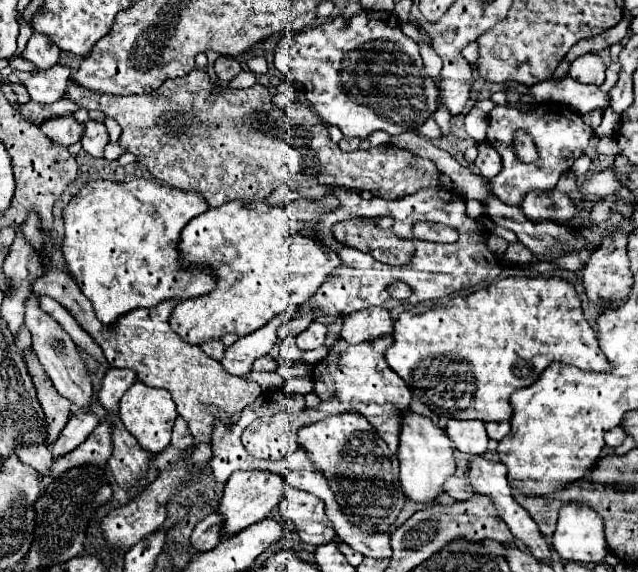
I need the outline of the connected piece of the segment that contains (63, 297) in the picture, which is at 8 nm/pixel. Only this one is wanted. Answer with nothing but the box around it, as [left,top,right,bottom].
[33,265,261,441]

